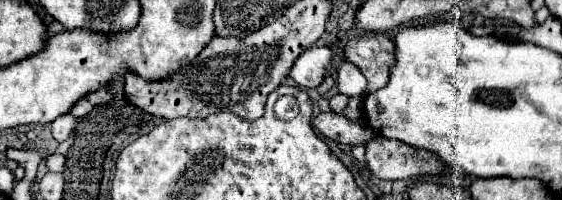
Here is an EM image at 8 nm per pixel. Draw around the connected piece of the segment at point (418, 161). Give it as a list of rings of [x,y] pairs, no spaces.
[[[377,135],[365,147],[367,167],[379,179],[409,179],[415,175],[447,175],[445,163],[429,151]]]

